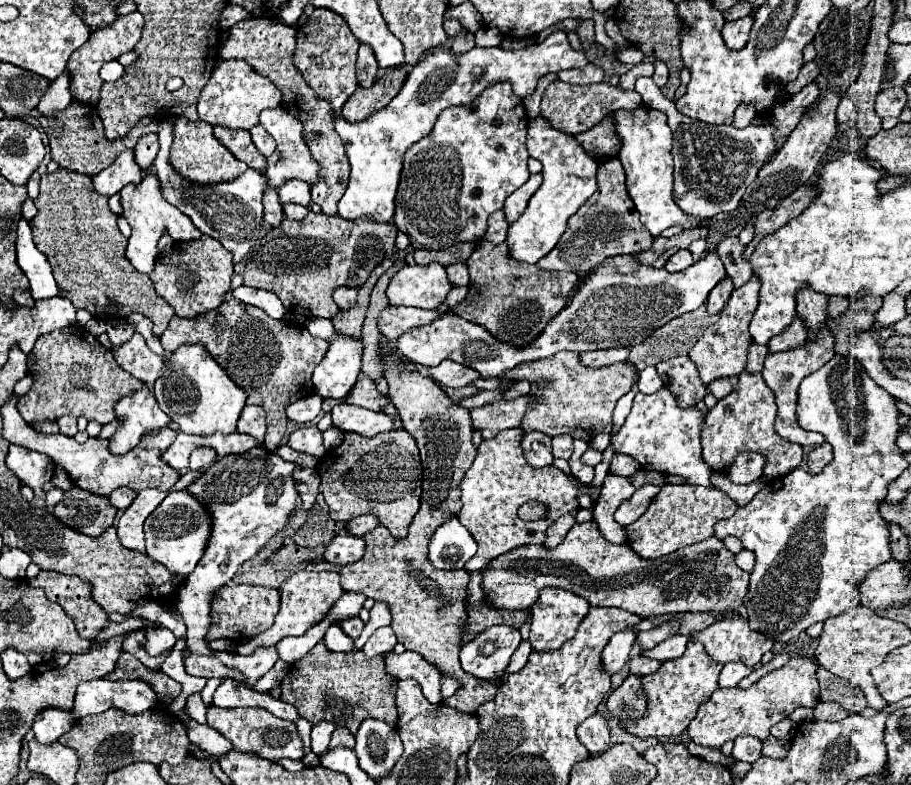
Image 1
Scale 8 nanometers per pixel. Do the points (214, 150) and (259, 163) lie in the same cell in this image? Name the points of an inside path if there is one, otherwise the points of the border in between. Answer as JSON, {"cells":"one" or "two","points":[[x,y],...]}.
{"cells":"two","points":[[214,127],[213,132],[217,140],[237,160],[245,162],[249,169]]}

